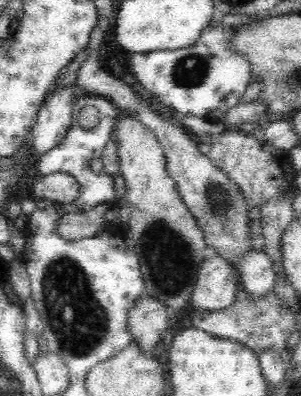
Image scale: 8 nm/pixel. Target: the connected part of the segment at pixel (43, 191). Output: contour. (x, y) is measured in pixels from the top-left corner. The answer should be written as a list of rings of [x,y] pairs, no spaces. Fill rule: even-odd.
[[[69,173],[43,175],[35,185],[35,199],[53,199],[55,203],[71,203],[79,197],[79,181]]]

